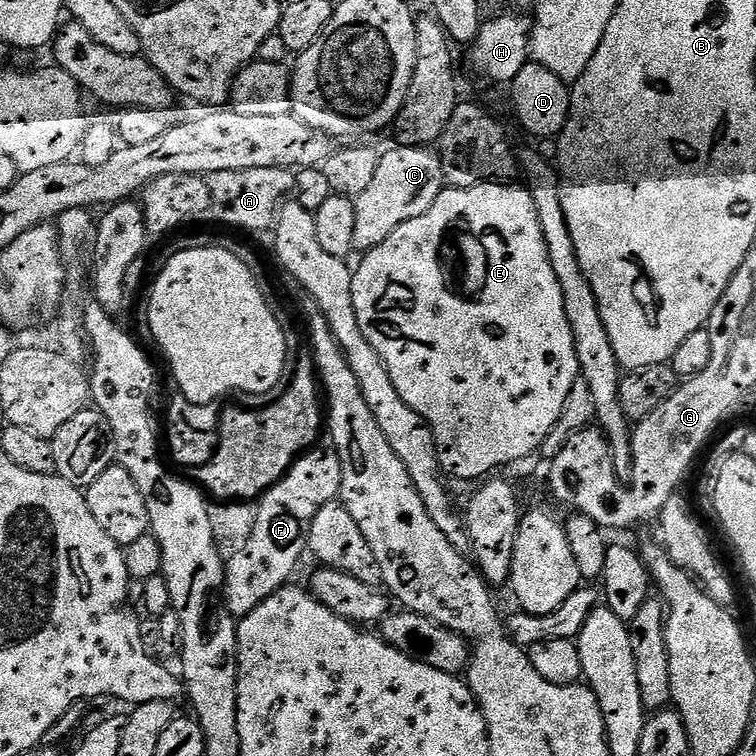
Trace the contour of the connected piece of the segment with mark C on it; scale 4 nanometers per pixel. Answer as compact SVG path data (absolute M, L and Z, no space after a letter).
M392 146L392 149L381 155L378 170L370 181L367 190L355 197L358 227L354 230L354 249L363 254L374 250L374 246L382 246L402 222L410 222L410 218L419 218L426 214L430 206L438 198L438 194L446 187L439 151L427 148L406 148Z

